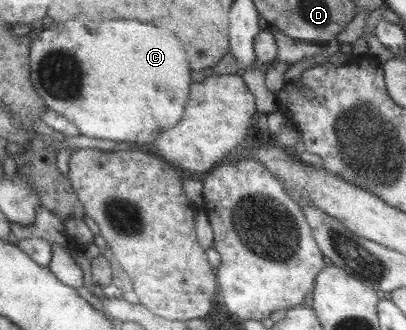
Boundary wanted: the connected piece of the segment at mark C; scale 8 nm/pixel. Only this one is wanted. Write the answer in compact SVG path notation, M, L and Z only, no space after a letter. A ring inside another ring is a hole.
M76 20L52 24L50 30L42 30L29 46L30 82L47 108L73 122L84 136L149 144L160 132L176 126L183 115L192 82L188 58L170 30L136 20L114 20L112 24L114 28L108 34L90 34Z

